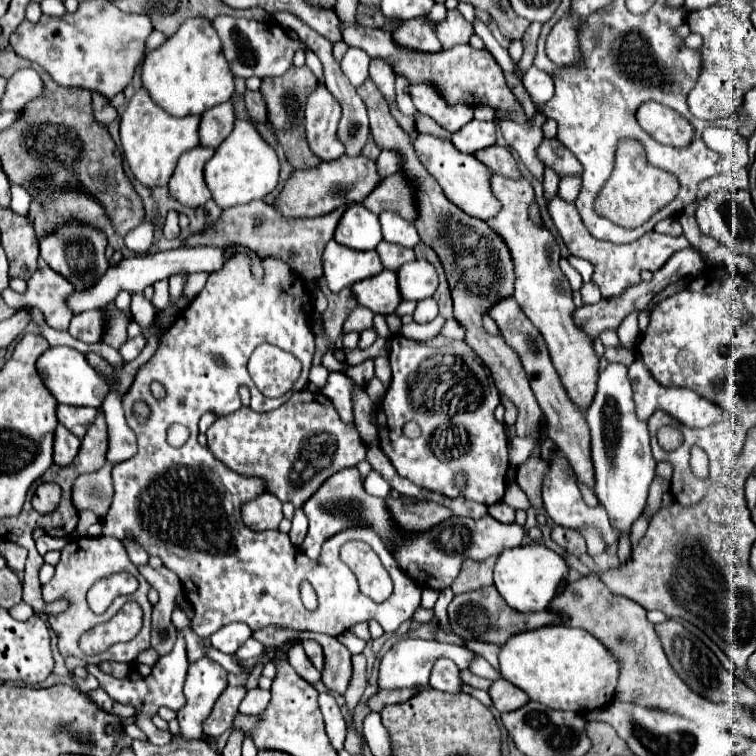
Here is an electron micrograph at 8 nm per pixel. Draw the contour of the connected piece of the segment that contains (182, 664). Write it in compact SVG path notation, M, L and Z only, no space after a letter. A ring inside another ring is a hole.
M178 629L178 639L176 639L176 645L174 649L164 655L154 667L152 667L152 673L144 679L138 679L138 681L132 681L132 679L116 679L104 671L100 671L98 665L86 665L86 671L92 673L98 681L100 681L100 687L116 701L124 703L124 705L132 705L136 707L138 711L138 717L136 717L136 725L146 733L148 741L152 745L168 745L170 741L170 733L168 731L160 731L152 721L150 717L156 715L156 711L160 707L172 707L172 709L180 709L182 703L184 703L184 693L182 693L182 687L184 687L184 677L186 677L186 671L188 671L188 659L186 659L186 649L184 649L184 641L182 641L182 631Z

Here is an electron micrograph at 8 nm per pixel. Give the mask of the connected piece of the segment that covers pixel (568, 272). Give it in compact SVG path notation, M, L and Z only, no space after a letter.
M562 259L560 261L560 265L562 265L562 271L564 271L564 275L568 277L568 281L570 281L570 285L572 285L572 289L574 291L578 291L580 287L582 287L582 277L580 277L580 273L568 263L568 259Z

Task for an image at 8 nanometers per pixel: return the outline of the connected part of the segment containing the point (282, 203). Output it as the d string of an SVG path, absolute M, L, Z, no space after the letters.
M342 155L334 161L322 161L314 169L294 171L286 181L286 187L280 193L280 199L274 203L286 217L318 217L332 213L334 209L348 203L362 203L378 185L382 177L378 175L376 161L364 155L348 157Z

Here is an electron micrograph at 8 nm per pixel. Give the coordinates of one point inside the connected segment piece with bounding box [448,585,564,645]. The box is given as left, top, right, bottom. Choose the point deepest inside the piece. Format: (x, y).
(483, 615)

